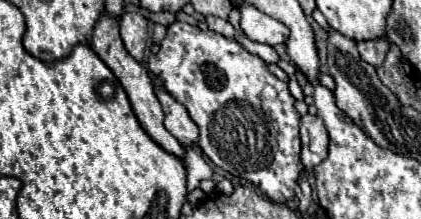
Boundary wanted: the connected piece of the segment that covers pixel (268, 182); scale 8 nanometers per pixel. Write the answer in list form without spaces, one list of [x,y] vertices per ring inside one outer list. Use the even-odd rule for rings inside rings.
[[[173,22],[159,46],[159,52],[149,58],[149,70],[163,82],[165,90],[175,100],[185,104],[191,120],[199,126],[199,148],[205,156],[209,156],[213,164],[233,176],[241,176],[253,182],[273,202],[287,202],[295,196],[297,180],[303,170],[299,158],[301,114],[295,110],[295,98],[291,96],[287,84],[275,78],[261,58],[249,54],[233,38],[227,38],[213,30],[201,30],[199,26],[191,26],[187,22]],[[267,84],[277,90],[277,98],[269,100],[261,96],[263,86]]]

